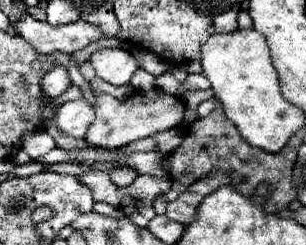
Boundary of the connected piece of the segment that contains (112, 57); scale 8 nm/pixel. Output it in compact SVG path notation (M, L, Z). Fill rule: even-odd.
M113 48L113 50L101 50L95 52L89 60L97 72L99 78L113 86L123 86L129 84L131 76L135 74L137 60L123 48Z

